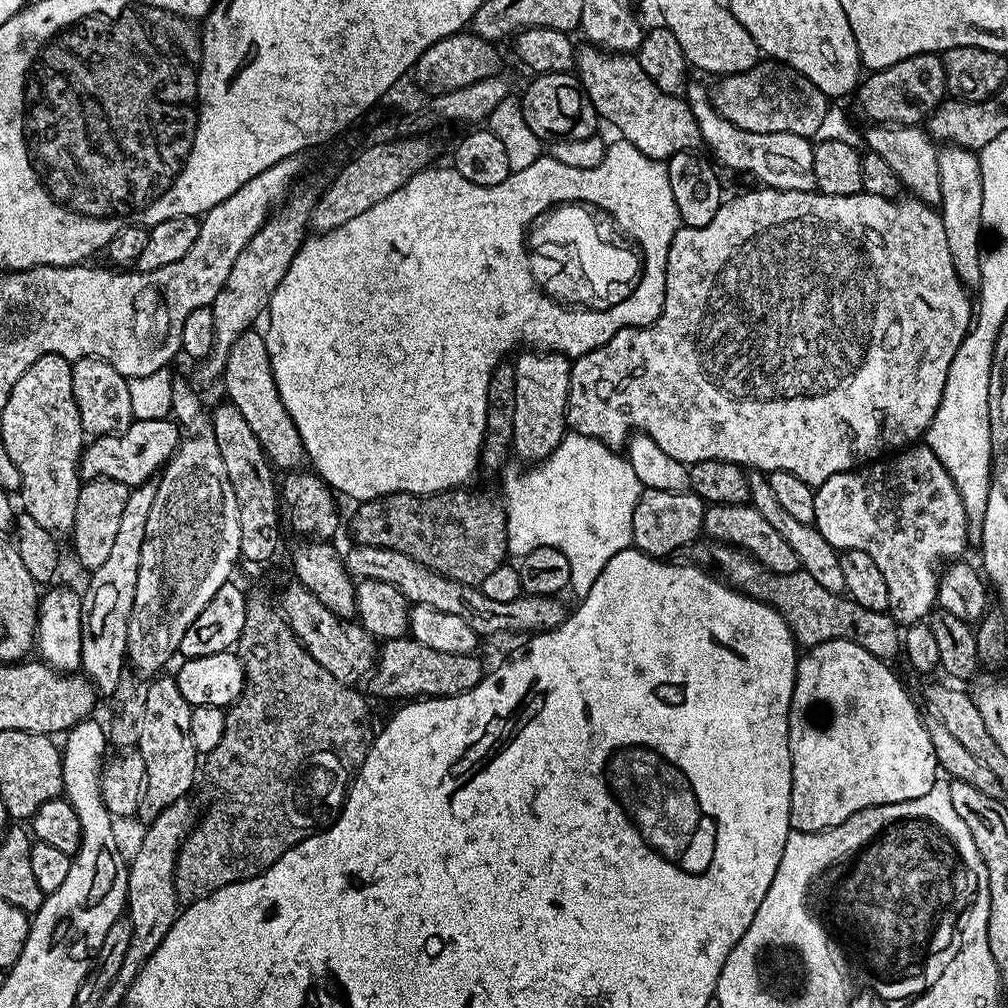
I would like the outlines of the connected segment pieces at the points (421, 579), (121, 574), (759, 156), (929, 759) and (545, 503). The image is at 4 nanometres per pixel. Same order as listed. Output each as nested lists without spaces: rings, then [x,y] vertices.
[[[356,544],[349,550],[348,556],[343,557],[343,561],[348,573],[357,581],[386,582],[394,586],[394,590],[402,593],[409,605],[434,606],[434,610],[442,610],[445,614],[455,614],[456,617],[465,620],[466,626],[470,626],[470,630],[474,630],[480,638],[496,636],[499,632],[524,632],[523,634],[549,632],[552,628],[557,628],[566,615],[563,599],[555,596],[521,594],[514,602],[493,602],[473,585],[446,578],[422,566],[414,558],[410,558],[410,554],[402,554],[398,550]]]
[[[148,481],[129,491],[122,510],[117,536],[110,555],[91,571],[86,590],[81,593],[81,671],[99,695],[110,696],[119,684],[127,661],[128,622],[133,608],[134,591],[146,523],[157,493],[155,481]]]
[[[689,83],[686,89],[686,99],[691,107],[694,118],[698,122],[700,139],[728,168],[736,172],[753,172],[761,185],[778,190],[798,190],[810,192],[815,189],[813,141],[807,136],[790,134],[789,132],[771,132],[758,134],[750,130],[742,130],[734,126],[734,122],[726,122],[722,114],[716,112],[709,99],[710,92],[706,87]]]
[[[847,638],[822,642],[818,646],[807,649],[796,661],[796,681],[792,691],[792,705],[788,711],[788,745],[792,751],[792,801],[790,802],[790,822],[798,832],[821,832],[827,828],[838,826],[846,818],[864,808],[879,808],[882,804],[901,804],[914,798],[922,798],[937,783],[938,765],[934,754],[934,742],[930,742],[930,734],[925,721],[920,721],[920,714],[912,702],[911,696],[904,689],[904,684],[888,672],[889,665],[879,660],[870,650],[850,642]]]
[[[565,438],[544,460],[525,468],[528,468],[525,472],[512,468],[504,476],[505,497],[502,503],[509,553],[519,558],[542,546],[562,550],[562,554],[566,554],[566,562],[570,562],[571,587],[576,588],[577,597],[583,598],[590,594],[590,586],[598,582],[598,574],[606,570],[606,562],[610,562],[614,554],[633,547],[634,506],[642,491],[638,474],[634,474],[634,466],[630,466],[628,459],[619,451],[591,438]]]

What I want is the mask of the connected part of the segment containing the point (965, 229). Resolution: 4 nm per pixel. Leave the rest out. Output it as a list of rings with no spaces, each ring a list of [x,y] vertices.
[[[945,144],[939,149],[937,154],[938,173],[941,178],[941,200],[938,205],[938,211],[942,218],[942,226],[946,226],[946,243],[950,246],[950,258],[954,261],[954,270],[958,272],[958,278],[969,289],[976,290],[980,287],[980,250],[982,247],[982,233],[984,227],[982,226],[982,174],[980,173],[980,157],[973,149],[963,148],[957,144]]]

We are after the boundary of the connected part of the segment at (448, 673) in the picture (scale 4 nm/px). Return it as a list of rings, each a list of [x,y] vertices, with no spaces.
[[[411,638],[386,640],[379,645],[374,671],[367,681],[368,688],[388,700],[400,700],[396,702],[409,698],[457,696],[478,686],[484,677],[486,665],[478,657],[476,654],[442,654],[442,650],[430,650],[430,646],[422,646],[422,642]]]

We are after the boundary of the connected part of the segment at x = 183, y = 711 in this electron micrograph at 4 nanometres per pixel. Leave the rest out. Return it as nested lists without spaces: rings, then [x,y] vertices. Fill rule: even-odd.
[[[157,675],[149,684],[152,685],[142,692],[145,713],[142,714],[138,745],[146,766],[144,792],[140,796],[138,809],[138,816],[144,822],[151,822],[158,818],[158,814],[162,814],[162,810],[185,799],[196,780],[196,772],[198,776],[198,753],[194,750],[194,742],[190,742],[190,714],[193,705],[182,698],[182,690],[178,690],[175,675]]]

